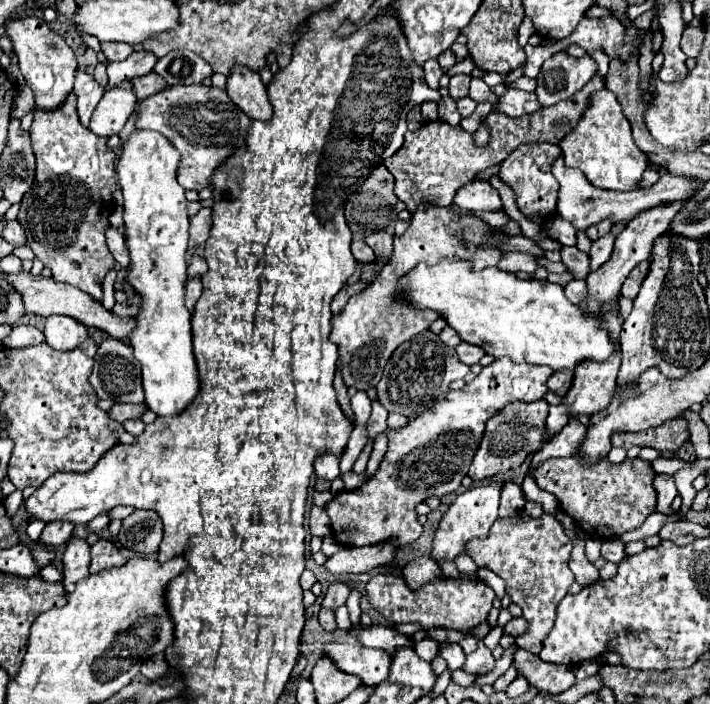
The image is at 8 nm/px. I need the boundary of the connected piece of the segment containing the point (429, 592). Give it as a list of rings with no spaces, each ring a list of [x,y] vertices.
[[[378,573],[366,583],[366,595],[370,605],[384,615],[392,623],[420,623],[422,629],[456,629],[460,633],[468,633],[486,621],[494,591],[482,581],[466,581],[466,579],[436,579],[420,589],[410,589],[404,577],[394,577],[390,573]]]

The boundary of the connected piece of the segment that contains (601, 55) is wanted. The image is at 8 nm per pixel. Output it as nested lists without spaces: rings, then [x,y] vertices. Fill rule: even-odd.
[[[594,49],[594,51],[590,53],[590,57],[596,61],[596,65],[598,65],[598,73],[600,73],[605,80],[609,70],[610,57],[608,57],[602,49]]]

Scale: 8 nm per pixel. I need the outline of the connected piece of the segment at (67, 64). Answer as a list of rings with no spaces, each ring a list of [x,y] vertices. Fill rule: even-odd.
[[[24,17],[24,19],[12,19],[6,25],[6,31],[12,39],[14,51],[18,55],[20,71],[34,91],[36,109],[40,111],[56,111],[66,97],[72,93],[74,87],[74,71],[76,71],[76,55],[66,45],[66,41],[54,33],[48,23],[40,17]]]

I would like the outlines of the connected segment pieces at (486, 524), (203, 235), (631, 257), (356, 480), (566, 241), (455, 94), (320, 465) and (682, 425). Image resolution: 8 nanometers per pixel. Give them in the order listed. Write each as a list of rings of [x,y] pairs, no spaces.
[[[490,481],[486,485],[476,485],[462,495],[454,499],[450,509],[442,515],[436,537],[434,537],[434,549],[432,549],[432,559],[448,559],[452,561],[458,553],[464,553],[464,543],[472,537],[486,537],[488,529],[498,517],[498,505],[500,505],[500,495],[504,489],[506,481]]]
[[[202,207],[196,217],[190,219],[190,245],[202,245],[212,229],[212,209]]]
[[[666,205],[666,209],[650,209],[650,213],[640,213],[638,217],[634,217],[634,221],[630,221],[626,225],[626,229],[616,237],[616,243],[614,243],[614,251],[612,251],[610,261],[606,261],[606,265],[602,265],[600,269],[592,271],[590,277],[586,279],[586,283],[590,285],[590,293],[594,293],[594,297],[590,297],[590,301],[584,301],[582,303],[584,309],[598,313],[598,301],[610,301],[610,297],[618,297],[620,295],[620,287],[622,287],[624,279],[628,277],[628,273],[640,261],[650,259],[652,245],[660,237],[658,233],[664,233],[668,221],[674,217],[676,211],[678,211],[678,205]]]
[[[366,472],[362,474],[348,473],[342,474],[341,478],[344,482],[345,490],[352,491],[360,487],[367,479]]]
[[[558,216],[553,217],[550,222],[547,221],[545,225],[545,230],[548,237],[557,240],[564,246],[575,246],[577,239],[576,239],[576,229],[568,223],[564,221]]]
[[[454,75],[450,77],[450,97],[452,99],[460,99],[460,97],[466,97],[468,95],[468,83],[470,83],[470,75]]]
[[[322,455],[322,457],[318,457],[318,461],[314,463],[316,477],[318,477],[318,479],[326,479],[326,481],[334,481],[336,477],[340,477],[338,461],[340,461],[340,459],[334,459],[332,455]]]
[[[676,417],[674,421],[668,421],[666,425],[660,425],[656,429],[646,429],[640,433],[614,433],[612,447],[624,447],[624,449],[630,449],[634,445],[654,447],[662,451],[664,457],[670,457],[670,453],[676,451],[688,437],[690,437],[688,421],[684,417]]]

